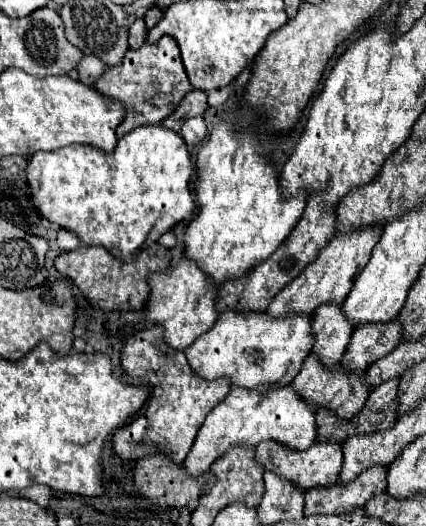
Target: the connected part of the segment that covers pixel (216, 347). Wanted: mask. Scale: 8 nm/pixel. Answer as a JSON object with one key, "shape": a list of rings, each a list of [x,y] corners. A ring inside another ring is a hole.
{"shape":[[[225,311],[215,321],[213,329],[203,333],[191,347],[185,349],[185,357],[203,379],[227,377],[231,387],[261,389],[263,385],[291,383],[303,365],[303,357],[311,353],[311,317],[289,315],[283,319],[271,319],[267,313],[235,313]]]}

